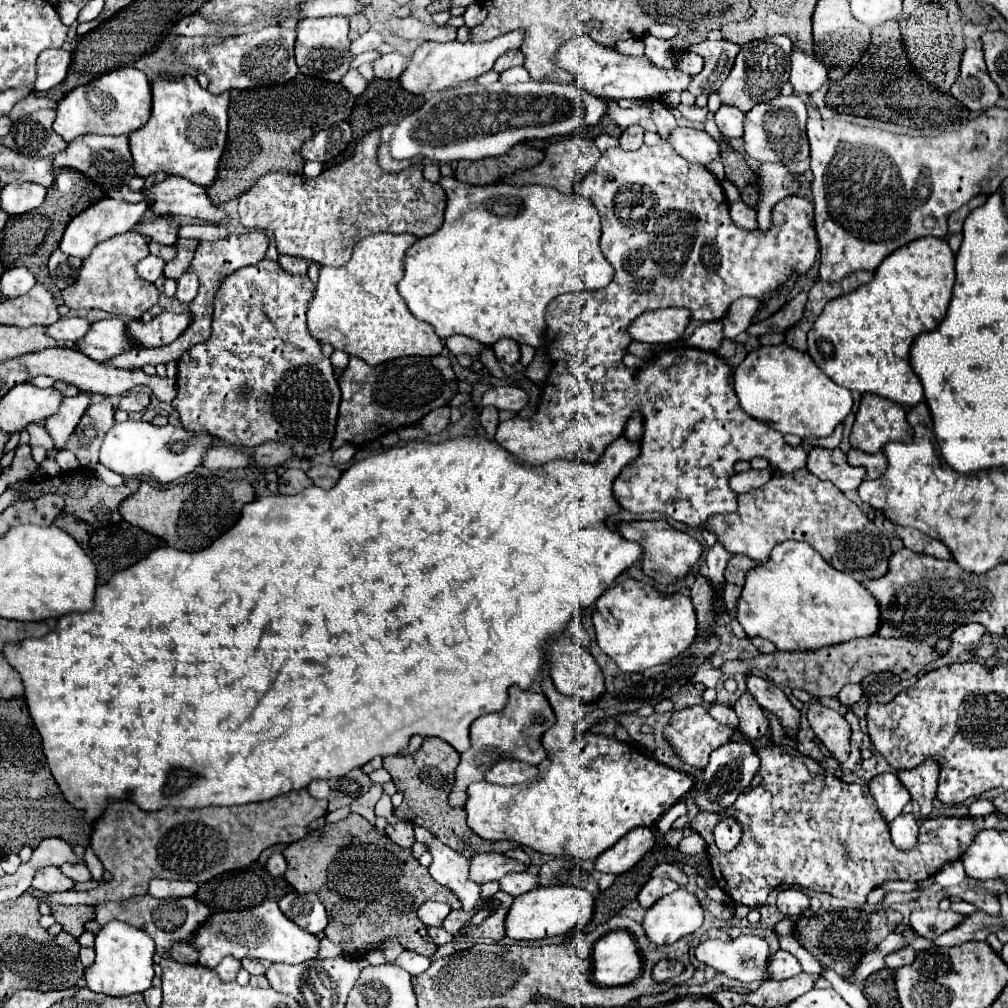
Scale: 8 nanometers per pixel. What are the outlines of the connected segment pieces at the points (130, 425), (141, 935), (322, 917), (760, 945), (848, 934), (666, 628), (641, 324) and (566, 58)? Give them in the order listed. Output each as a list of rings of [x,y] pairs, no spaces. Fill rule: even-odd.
[[[127,420],[113,424],[113,428],[105,434],[99,462],[123,476],[147,476],[159,484],[169,484],[201,466],[213,444],[219,444],[219,440],[211,434],[191,434],[189,442],[189,432],[183,426],[155,426],[143,420]]]
[[[111,920],[97,934],[95,952],[97,952],[95,962],[85,970],[85,986],[89,990],[105,994],[105,996],[121,998],[121,996],[145,992],[147,988],[151,988],[151,980],[155,976],[153,972],[155,942],[151,942],[149,934],[145,934],[143,930],[135,930],[129,924]]]
[[[289,892],[279,900],[279,908],[283,914],[297,922],[303,930],[311,934],[319,934],[327,926],[327,912],[321,900],[315,892],[301,894],[301,892]]]
[[[739,934],[737,938],[731,938],[727,942],[725,940],[705,940],[695,948],[695,958],[701,964],[711,966],[715,972],[725,974],[725,976],[739,980],[739,982],[745,982],[745,984],[755,982],[755,980],[765,982],[771,978],[767,942],[755,934]]]
[[[847,910],[841,916],[835,916],[831,912],[811,916],[805,922],[797,922],[797,940],[819,960],[821,966],[835,970],[839,976],[843,976],[849,968],[857,964],[857,960],[871,952],[881,940],[885,940],[887,934],[891,934],[901,924],[901,914],[895,910],[881,910],[873,914],[865,914],[859,910]]]
[[[633,578],[611,586],[593,610],[597,646],[623,672],[643,672],[651,666],[665,664],[687,650],[697,636],[695,608],[685,594],[663,594]]]
[[[661,308],[639,316],[631,324],[631,338],[647,344],[669,344],[683,338],[691,322],[691,312],[685,308]]]
[[[573,36],[567,40],[563,46],[553,56],[553,62],[575,76],[575,82],[579,84],[581,90],[595,94],[595,96],[609,96],[609,98],[643,98],[643,96],[653,96],[657,94],[667,94],[667,92],[683,92],[687,90],[691,78],[683,74],[677,68],[665,70],[655,66],[647,56],[625,56],[617,52],[615,48],[603,46],[595,42],[591,36]]]

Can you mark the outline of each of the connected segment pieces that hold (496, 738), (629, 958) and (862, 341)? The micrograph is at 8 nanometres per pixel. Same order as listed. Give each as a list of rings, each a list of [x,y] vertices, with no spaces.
[[[519,686],[509,688],[509,702],[501,712],[485,714],[471,724],[471,748],[461,754],[461,762],[455,770],[455,786],[449,794],[449,806],[465,806],[467,802],[467,786],[471,782],[483,780],[489,766],[499,762],[501,758],[515,758],[527,764],[539,764],[545,758],[545,748],[541,746],[541,738],[545,730],[555,724],[555,714],[545,698],[545,694],[521,690]]]
[[[613,930],[593,946],[593,980],[599,986],[623,986],[641,974],[643,958],[627,930]]]
[[[925,236],[891,252],[869,284],[833,298],[807,334],[809,356],[839,386],[873,392],[903,406],[923,400],[919,378],[909,366],[909,348],[917,334],[935,330],[945,318],[955,280],[955,254],[947,240]]]

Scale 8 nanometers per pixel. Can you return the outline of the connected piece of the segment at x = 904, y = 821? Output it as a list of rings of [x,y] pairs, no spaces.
[[[901,814],[899,818],[895,818],[889,824],[889,830],[891,830],[891,842],[895,848],[909,850],[917,844],[919,826],[917,826],[917,820],[913,818],[913,814]]]

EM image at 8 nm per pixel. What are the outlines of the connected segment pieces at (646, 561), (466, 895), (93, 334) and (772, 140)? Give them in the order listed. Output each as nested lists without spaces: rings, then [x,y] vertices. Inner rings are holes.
[[[635,520],[635,522],[619,522],[617,524],[619,534],[625,540],[633,540],[637,544],[641,544],[643,548],[643,572],[645,576],[653,578],[659,584],[673,584],[685,578],[685,574],[697,564],[697,560],[701,558],[703,546],[701,542],[697,542],[693,536],[675,530],[673,526],[669,526],[665,520]]]
[[[414,824],[414,833],[416,841],[425,844],[433,854],[433,864],[429,866],[431,876],[457,894],[463,910],[471,910],[481,896],[481,884],[469,880],[471,858],[445,846],[426,828]]]
[[[119,318],[109,320],[95,320],[91,322],[87,334],[75,342],[77,350],[87,354],[89,358],[103,362],[111,360],[113,356],[131,350],[135,344],[129,340],[125,322]]]
[[[777,96],[771,102],[763,102],[745,114],[745,150],[759,162],[793,164],[809,158],[809,142],[805,134],[807,106],[797,96]]]

